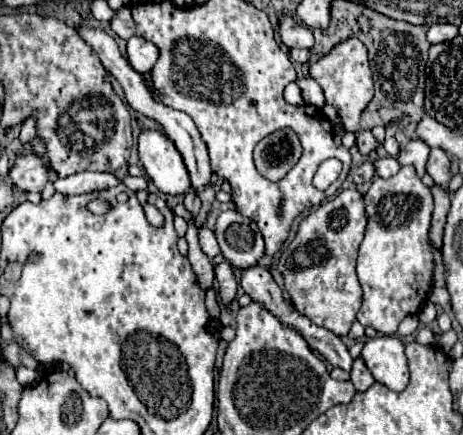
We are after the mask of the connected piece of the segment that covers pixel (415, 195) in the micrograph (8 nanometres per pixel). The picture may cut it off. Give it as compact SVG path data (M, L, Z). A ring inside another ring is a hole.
M402 167L390 179L376 179L366 199L368 227L358 251L358 279L364 289L364 301L358 321L372 325L382 335L394 335L400 321L418 313L432 285L432 249L428 247L428 229L432 217L432 193L412 167Z

